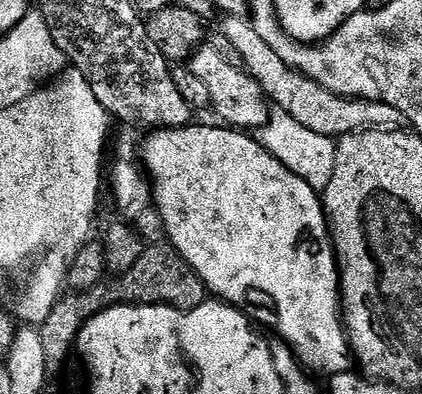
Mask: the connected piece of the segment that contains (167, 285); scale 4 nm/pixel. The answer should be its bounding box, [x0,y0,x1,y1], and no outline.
[84,245,206,313]

